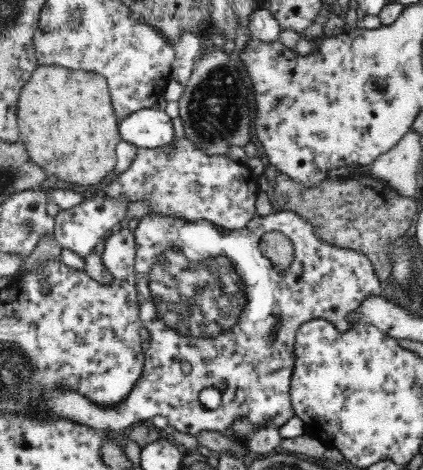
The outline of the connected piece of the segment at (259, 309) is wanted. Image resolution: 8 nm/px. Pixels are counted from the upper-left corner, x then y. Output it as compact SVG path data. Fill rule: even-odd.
M278 211L268 216L254 216L253 220L240 230L224 230L207 221L197 221L196 223L184 223L180 220L164 219L163 216L153 216L153 214L146 214L141 217L138 227L134 230L134 239L136 242L136 258L135 258L135 272L137 273L137 298L139 307L139 320L143 324L143 328L147 328L150 332L149 340L145 343L145 362L142 374L134 383L132 390L120 401L113 405L98 405L98 403L90 400L84 394L78 393L72 387L50 387L41 392L41 395L29 404L29 410L38 410L51 412L53 416L62 417L71 421L76 421L80 424L86 424L99 430L125 430L128 429L134 422L148 420L157 414L165 416L169 424L174 426L180 432L188 432L196 436L200 431L211 430L218 431L230 438L234 439L234 435L230 430L230 423L237 416L249 418L254 426L254 430L264 427L272 427L279 429L280 426L286 424L290 418L294 417L294 411L289 397L289 384L292 377L292 370L294 370L294 354L295 334L302 323L316 317L324 317L340 329L346 332L349 328L353 328L356 323L350 319L350 314L356 312L362 304L362 300L366 296L378 296L382 292L382 284L380 277L376 275L375 265L370 261L370 258L362 252L348 250L344 248L337 248L326 242L323 242L315 232L312 224L309 224L304 217L298 216L292 211ZM278 232L290 243L294 248L294 260L286 272L279 272L275 265L262 253L259 252L259 244L267 233ZM207 386L214 386L220 389L222 393L221 405L216 410L204 409L198 402L198 394L203 388Z

